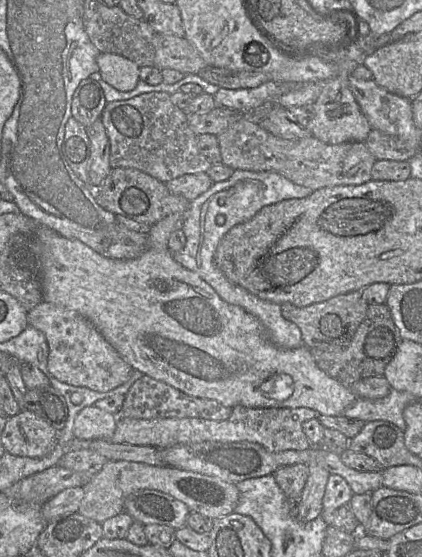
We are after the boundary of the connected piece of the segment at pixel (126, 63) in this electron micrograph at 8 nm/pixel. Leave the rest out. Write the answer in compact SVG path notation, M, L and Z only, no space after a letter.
M100 53L96 62L103 80L119 91L133 90L140 80L140 67L121 55Z

